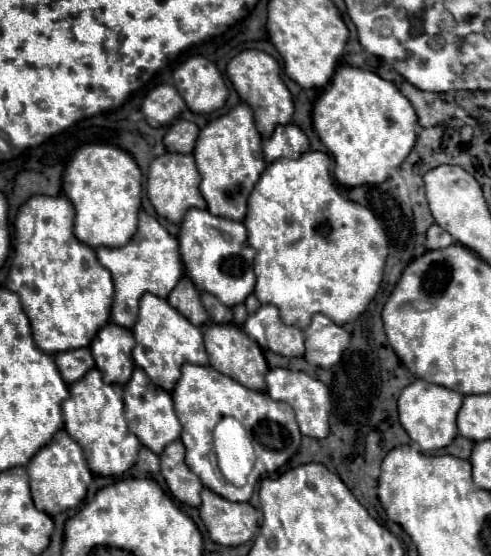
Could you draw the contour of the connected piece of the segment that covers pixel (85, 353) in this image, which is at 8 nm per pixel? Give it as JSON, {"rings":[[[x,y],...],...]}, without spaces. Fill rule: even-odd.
{"rings":[[[89,347],[83,349],[73,349],[67,353],[57,353],[55,363],[59,367],[59,373],[65,383],[75,383],[79,377],[83,377],[89,369],[95,367],[95,361],[91,357]]]}

